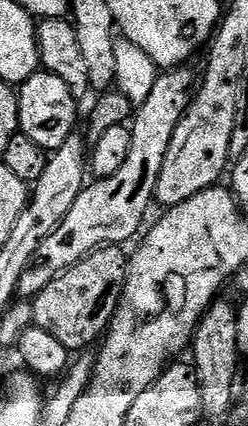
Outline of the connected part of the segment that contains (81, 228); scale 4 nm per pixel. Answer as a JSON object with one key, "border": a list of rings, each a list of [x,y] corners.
{"border":[[[183,65],[159,74],[156,85],[152,85],[152,93],[148,93],[148,101],[137,104],[136,114],[129,124],[132,149],[128,149],[124,165],[120,165],[120,170],[112,173],[112,177],[94,179],[82,188],[80,197],[76,197],[76,205],[68,209],[68,217],[64,217],[52,234],[40,241],[40,249],[32,253],[28,269],[20,273],[19,296],[39,295],[45,287],[52,285],[52,281],[61,279],[65,271],[85,255],[91,255],[99,247],[107,245],[126,245],[134,234],[137,236],[143,230],[146,210],[154,203],[154,190],[164,165],[164,153],[168,153],[176,125],[192,102],[196,75],[190,69]]]}

